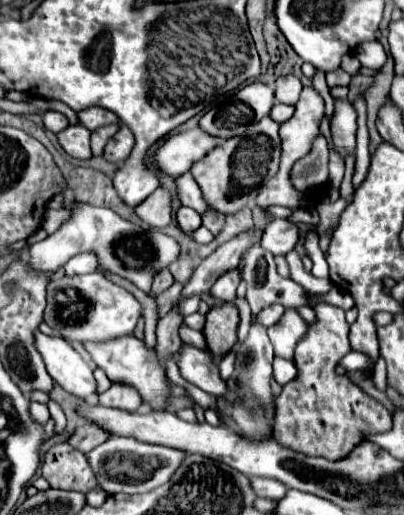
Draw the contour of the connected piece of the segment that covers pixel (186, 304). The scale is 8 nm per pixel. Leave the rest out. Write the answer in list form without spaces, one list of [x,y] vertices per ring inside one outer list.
[[[192,295],[192,297],[186,297],[186,299],[180,297],[176,303],[172,303],[172,307],[178,307],[178,311],[182,313],[182,317],[186,317],[186,315],[198,311],[198,301],[200,301],[198,295]]]

